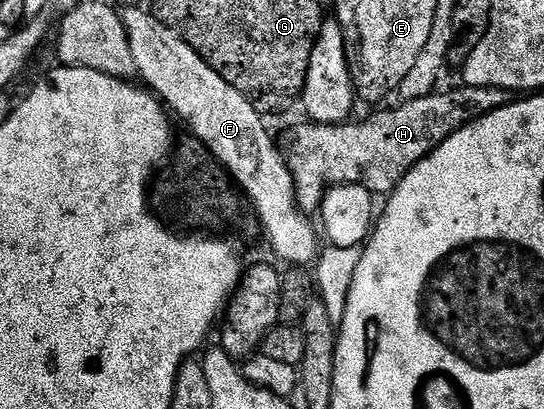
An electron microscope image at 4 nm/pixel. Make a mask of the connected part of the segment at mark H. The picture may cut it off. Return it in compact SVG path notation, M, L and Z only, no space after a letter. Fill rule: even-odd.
M458 84L447 94L435 92L411 102L403 101L395 110L382 110L363 122L347 120L341 126L305 124L290 142L288 165L294 177L294 192L303 212L317 211L328 188L362 186L375 196L389 196L398 181L420 160L424 160L444 140L460 128L509 106L509 90L491 86Z

